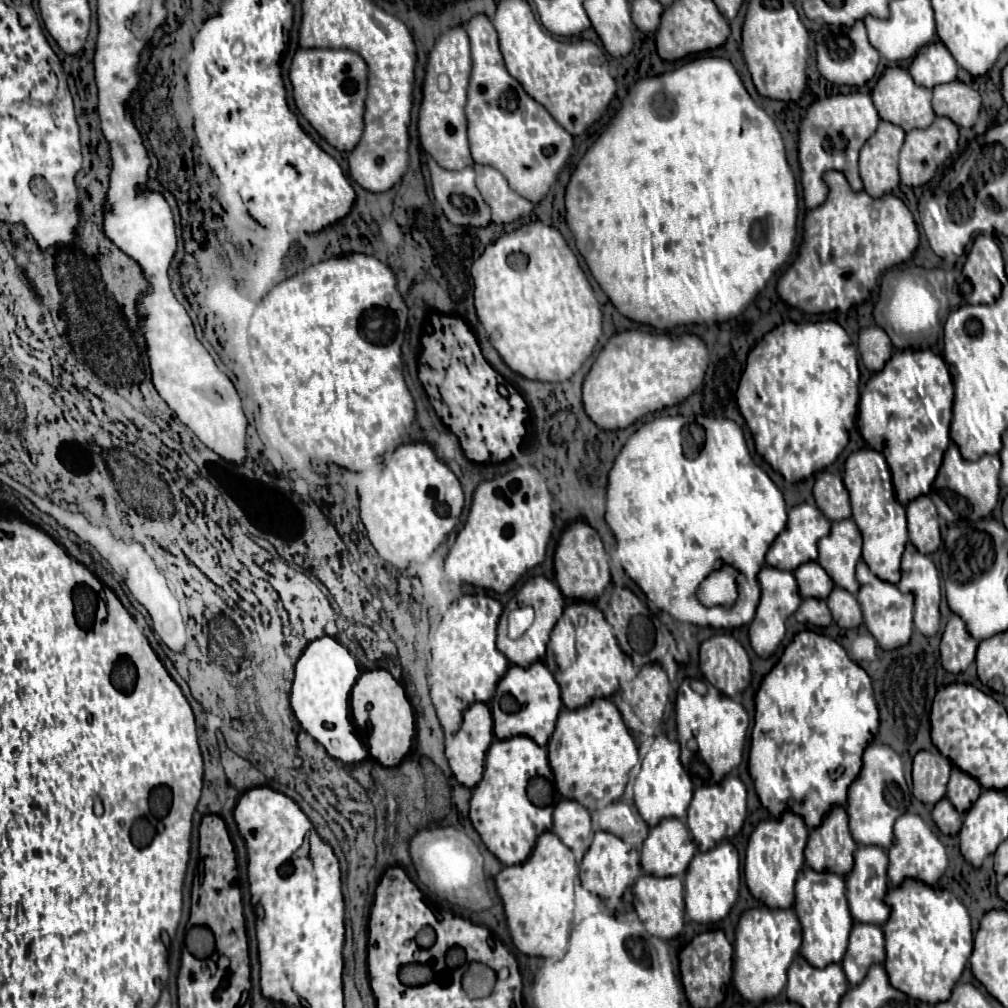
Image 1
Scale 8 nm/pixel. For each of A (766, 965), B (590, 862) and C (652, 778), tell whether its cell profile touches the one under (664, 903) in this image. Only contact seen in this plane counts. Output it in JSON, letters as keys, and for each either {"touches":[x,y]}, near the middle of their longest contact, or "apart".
{"A":"apart","B":{"touches":[633,881]},"C":"apart"}

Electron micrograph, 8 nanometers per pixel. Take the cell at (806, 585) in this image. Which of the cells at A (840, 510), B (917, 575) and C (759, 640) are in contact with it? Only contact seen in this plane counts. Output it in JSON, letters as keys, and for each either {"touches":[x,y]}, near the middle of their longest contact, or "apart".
{"A":"apart","B":"apart","C":{"touches":[797,585]}}

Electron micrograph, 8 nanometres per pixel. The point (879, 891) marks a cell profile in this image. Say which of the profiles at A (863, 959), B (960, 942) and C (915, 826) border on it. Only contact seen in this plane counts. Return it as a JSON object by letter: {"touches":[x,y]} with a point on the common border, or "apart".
{"A":{"touches":[867,922]},"B":{"touches":[888,905]},"C":{"touches":[887,867]}}

